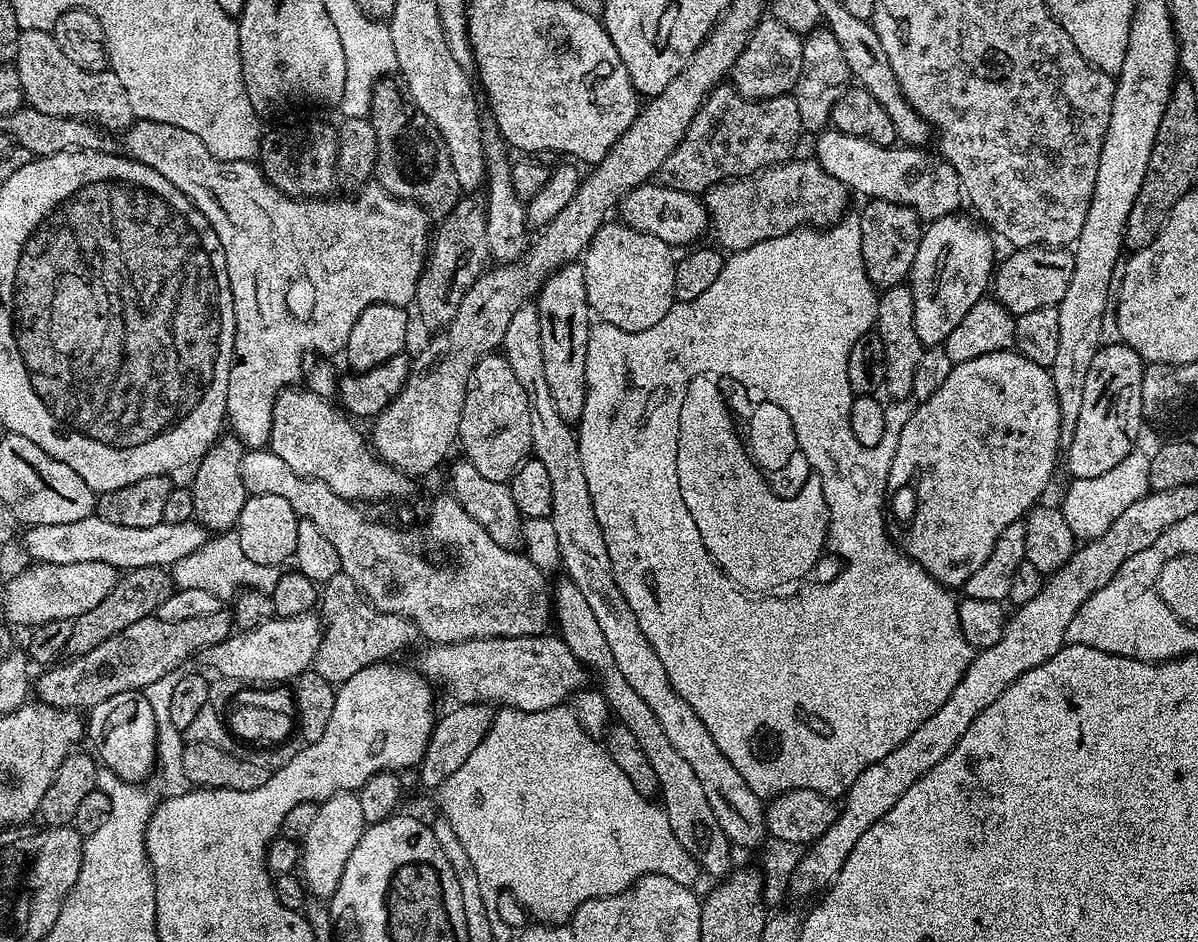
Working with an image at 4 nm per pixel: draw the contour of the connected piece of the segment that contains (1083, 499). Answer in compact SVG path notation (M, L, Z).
M1135 448L1105 474L1100 474L1096 478L1069 481L1070 486L1060 502L1060 509L1066 518L1066 524L1070 526L1077 539L1087 542L1094 537L1100 537L1113 524L1115 518L1150 490L1150 460L1151 455L1147 451Z

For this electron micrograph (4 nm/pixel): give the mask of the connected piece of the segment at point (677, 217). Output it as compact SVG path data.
M656 182L639 184L637 188L630 189L620 201L618 212L624 215L621 216L623 223L648 234L654 234L658 238L662 238L662 242L673 246L695 245L699 241L696 239L703 232L705 235L710 228L708 209L705 201L697 193L665 188Z

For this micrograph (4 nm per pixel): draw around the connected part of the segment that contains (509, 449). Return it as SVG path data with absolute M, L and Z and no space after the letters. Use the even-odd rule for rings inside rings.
M503 354L483 356L474 366L472 377L468 380L468 393L460 415L459 447L464 447L463 455L472 463L478 474L490 478L490 482L508 482L512 475L520 469L521 464L529 459L532 452L532 435L530 434L530 406L526 398L526 390L522 390L522 382L514 370L510 370L510 362Z

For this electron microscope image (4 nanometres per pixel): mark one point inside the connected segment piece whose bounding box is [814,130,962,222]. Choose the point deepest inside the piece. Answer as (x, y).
(910, 176)

